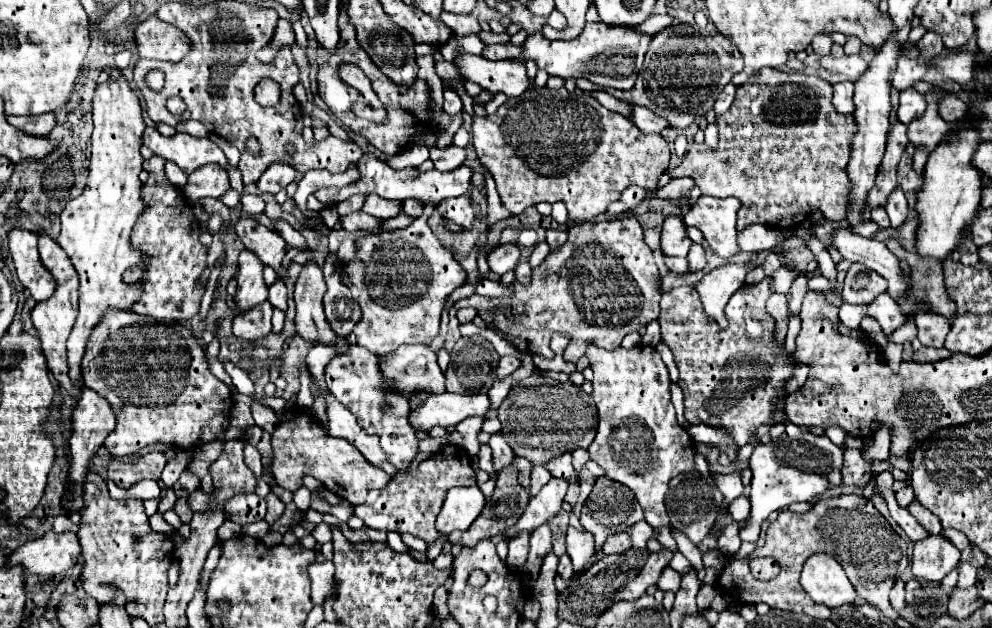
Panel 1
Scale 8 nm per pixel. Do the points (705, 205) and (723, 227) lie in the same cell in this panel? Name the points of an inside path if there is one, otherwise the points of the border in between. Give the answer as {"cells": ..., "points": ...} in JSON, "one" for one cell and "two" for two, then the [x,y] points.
{"cells":"one","points":[[716,224]]}

